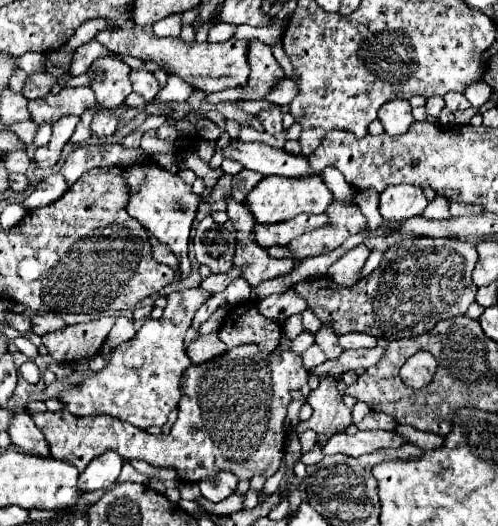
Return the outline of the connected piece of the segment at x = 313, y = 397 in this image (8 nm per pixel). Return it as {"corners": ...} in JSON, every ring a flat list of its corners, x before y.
{"corners":[[331,376,321,378,319,388,311,390,307,402,313,408,313,416,299,424,305,430,309,428,315,434,331,438,333,434,345,432,347,426,351,426,351,410,343,404,337,382]]}

